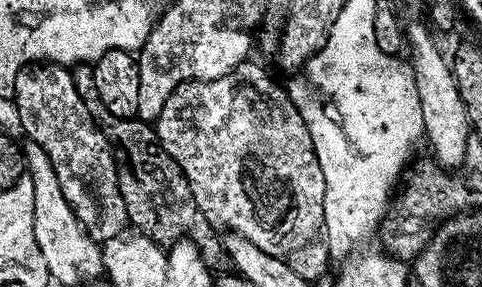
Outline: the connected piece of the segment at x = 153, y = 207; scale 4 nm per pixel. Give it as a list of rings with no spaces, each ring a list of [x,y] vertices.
[[[77,64],[72,68],[74,86],[77,95],[91,112],[95,125],[105,135],[113,146],[116,160],[117,176],[119,178],[119,192],[122,193],[127,211],[132,222],[147,225],[146,236],[161,246],[170,247],[184,239],[199,249],[201,259],[208,269],[218,270],[218,265],[227,265],[229,258],[223,246],[216,226],[203,220],[203,213],[199,210],[196,190],[189,187],[181,167],[165,151],[159,142],[154,128],[148,122],[129,117],[118,117],[101,103],[97,95],[97,79],[92,64]]]

